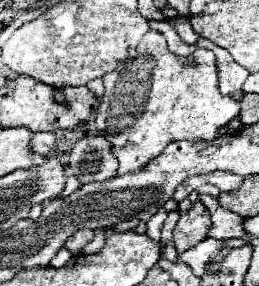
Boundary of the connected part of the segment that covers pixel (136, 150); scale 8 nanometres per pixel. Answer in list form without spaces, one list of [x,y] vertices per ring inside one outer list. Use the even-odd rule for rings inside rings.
[[[148,31],[136,49],[128,51],[128,59],[122,61],[112,73],[102,77],[106,93],[102,97],[102,105],[96,117],[96,129],[108,137],[112,143],[114,155],[120,161],[118,175],[130,173],[136,169],[146,167],[146,163],[158,157],[164,147],[172,141],[210,141],[216,137],[218,129],[228,125],[240,111],[240,103],[232,97],[224,97],[218,89],[218,75],[216,75],[216,55],[210,49],[196,49],[192,53],[192,63],[184,63],[182,57],[168,51],[166,39],[158,31]]]

